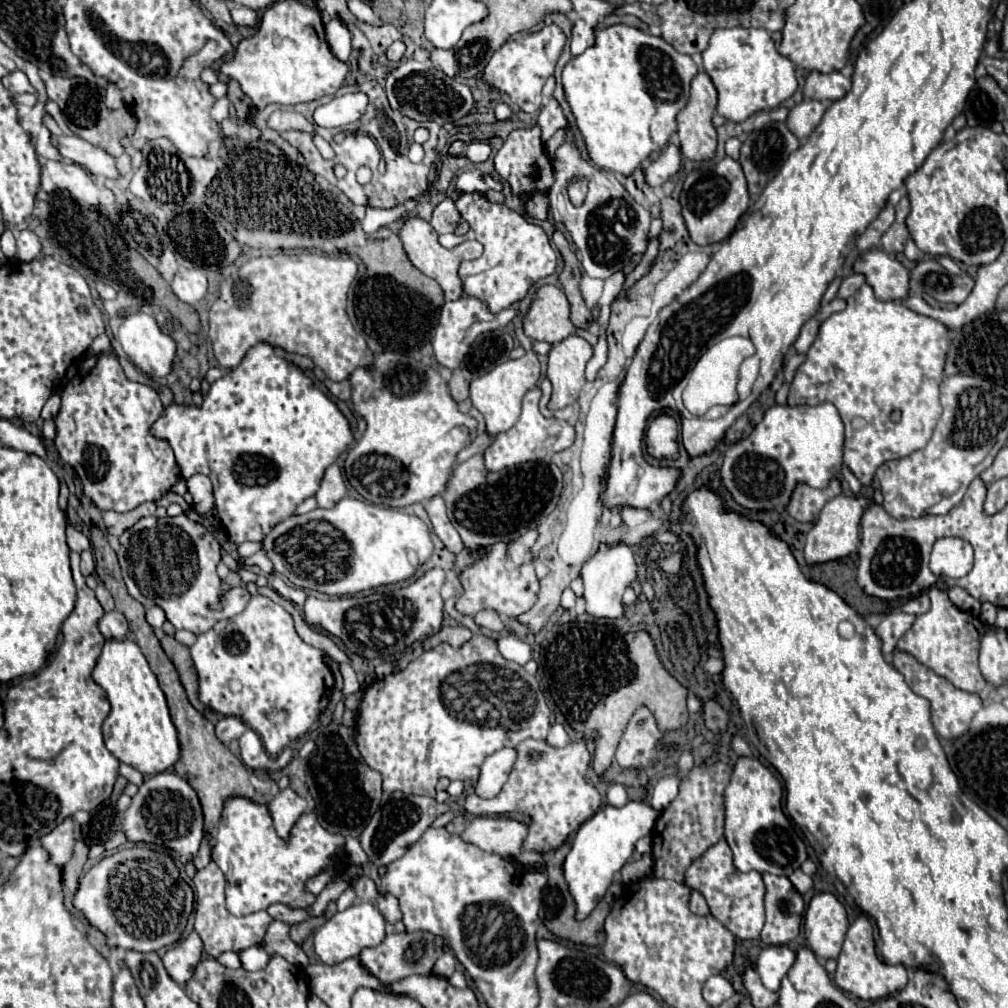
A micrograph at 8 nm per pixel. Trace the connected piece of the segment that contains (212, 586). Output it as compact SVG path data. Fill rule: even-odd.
M185 513L177 517L163 517L163 519L143 517L139 523L129 527L119 537L119 543L121 547L117 557L119 557L119 565L123 571L129 595L135 597L143 607L153 607L153 605L161 607L175 629L187 629L195 635L201 635L209 631L217 621L229 619L241 613L251 599L249 591L243 587L235 587L227 593L221 593L221 579L215 573L215 567L221 561L221 547L215 535L203 523L191 521Z

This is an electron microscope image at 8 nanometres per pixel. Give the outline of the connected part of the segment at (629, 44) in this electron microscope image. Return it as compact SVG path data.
M613 25L607 29L597 29L595 37L597 41L591 49L579 57L573 57L565 65L563 89L575 115L577 127L585 137L589 157L599 167L627 177L651 153L661 151L669 143L669 137L677 131L675 117L689 101L691 79L699 73L699 67L689 55L675 51L675 47L671 47L667 41L643 33L635 27Z

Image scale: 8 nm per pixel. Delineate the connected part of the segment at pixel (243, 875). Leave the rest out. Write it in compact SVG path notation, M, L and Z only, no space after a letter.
M235 797L225 803L221 823L215 835L213 861L225 873L227 881L227 909L241 917L255 911L263 911L273 903L283 903L293 909L309 907L315 895L305 891L305 881L327 867L327 863L341 855L343 835L325 831L315 813L305 813L291 831L291 839L283 841L275 833L271 815L265 805L251 803L249 799Z

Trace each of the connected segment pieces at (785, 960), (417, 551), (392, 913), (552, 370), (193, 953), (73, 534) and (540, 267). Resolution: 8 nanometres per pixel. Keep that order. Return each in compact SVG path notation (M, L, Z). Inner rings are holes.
M771 945L759 953L755 969L763 985L771 991L777 991L781 979L787 975L793 963L795 963L795 951L791 951L787 945Z
M343 497L333 509L315 509L305 515L289 517L287 521L275 525L263 539L263 549L273 561L275 573L287 577L293 585L327 595L353 595L373 587L399 583L415 575L419 565L431 559L433 541L429 537L427 525L413 515L353 497Z
M379 895L379 901L377 901L377 907L381 911L381 915L385 917L387 923L397 923L401 921L401 909L399 909L399 901L393 897L393 895Z
M569 335L549 353L547 377L553 383L549 409L563 409L573 405L579 397L585 379L585 365L593 355L593 347L579 335Z
M193 931L183 943L179 943L177 947L171 947L163 955L163 965L175 983L187 985L187 981L195 973L197 963L201 961L201 953L203 953L203 943L199 935Z
M67 521L67 543L69 543L69 547L71 547L73 551L77 551L77 553L89 549L89 539L87 539L83 533L75 531L69 521Z
M463 193L455 205L461 217L469 223L469 233L463 237L439 235L439 243L447 249L453 249L467 239L477 239L485 247L483 255L475 259L475 263L461 263L459 267L459 277L467 295L483 299L491 311L501 311L521 301L529 293L531 285L535 285L539 279L555 273L557 253L541 225L527 221L525 215L505 207L503 203L489 203L481 193ZM485 269L491 269L491 279L467 279L469 275L477 275Z

